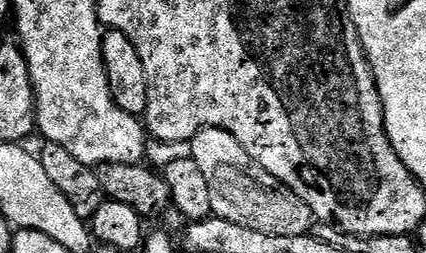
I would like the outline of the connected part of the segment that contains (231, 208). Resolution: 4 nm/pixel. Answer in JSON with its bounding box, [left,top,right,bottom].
[191,129,315,237]

